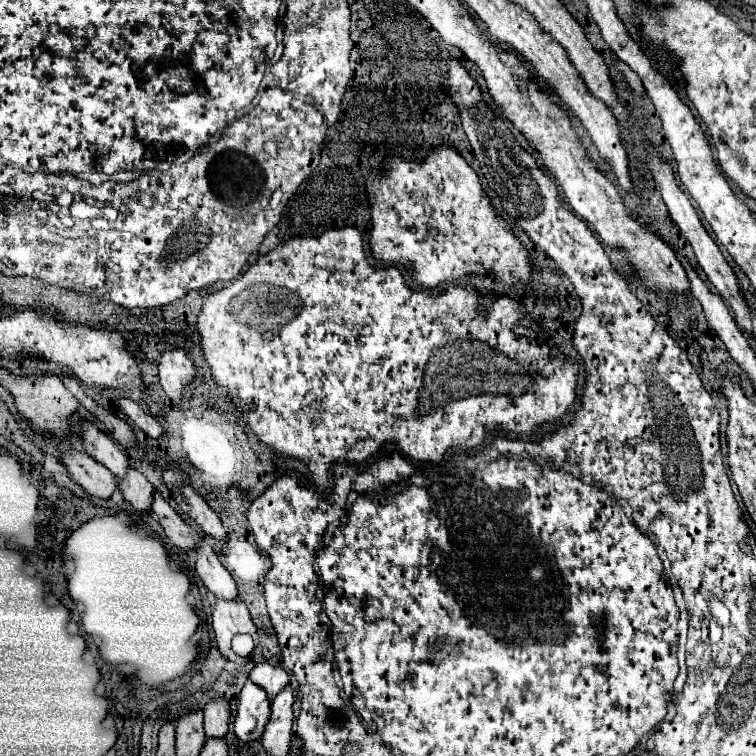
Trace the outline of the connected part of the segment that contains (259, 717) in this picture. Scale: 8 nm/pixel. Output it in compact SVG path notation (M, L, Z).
M246 682L246 686L242 688L240 700L238 700L238 714L234 720L234 732L238 736L238 740L248 742L248 740L260 740L262 732L266 730L270 718L270 702L266 700L266 692L262 692L262 688L258 688L252 682Z

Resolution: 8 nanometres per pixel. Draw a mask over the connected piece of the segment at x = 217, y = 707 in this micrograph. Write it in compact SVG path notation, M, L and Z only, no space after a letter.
M226 698L212 700L204 710L206 738L224 738L230 730L230 706Z

